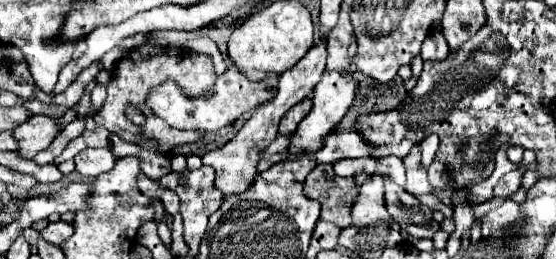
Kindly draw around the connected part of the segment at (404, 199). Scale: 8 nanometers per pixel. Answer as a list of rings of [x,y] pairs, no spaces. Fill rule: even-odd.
[[[390,179],[384,183],[384,201],[392,219],[412,237],[432,237],[440,227],[426,205]]]

